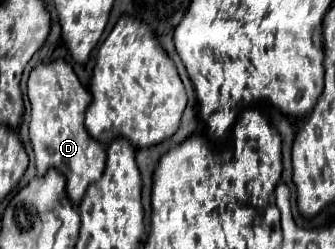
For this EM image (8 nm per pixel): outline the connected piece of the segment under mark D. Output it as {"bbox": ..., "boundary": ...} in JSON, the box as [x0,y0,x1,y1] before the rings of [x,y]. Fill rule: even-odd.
{"bbox":[27,59,105,205],"boundary":[[[55,59],[49,63],[41,63],[37,65],[27,79],[27,97],[31,103],[31,123],[29,123],[29,141],[33,147],[33,155],[35,155],[35,167],[37,167],[37,175],[43,175],[49,167],[59,169],[61,173],[65,173],[67,177],[67,193],[69,199],[79,205],[81,199],[85,197],[85,191],[89,185],[93,185],[97,179],[101,179],[101,171],[105,169],[105,149],[103,145],[93,139],[83,125],[83,117],[85,117],[85,109],[89,105],[89,91],[81,85],[81,81],[77,79],[77,75],[73,73],[73,69],[69,67],[69,63],[65,59]]]}

